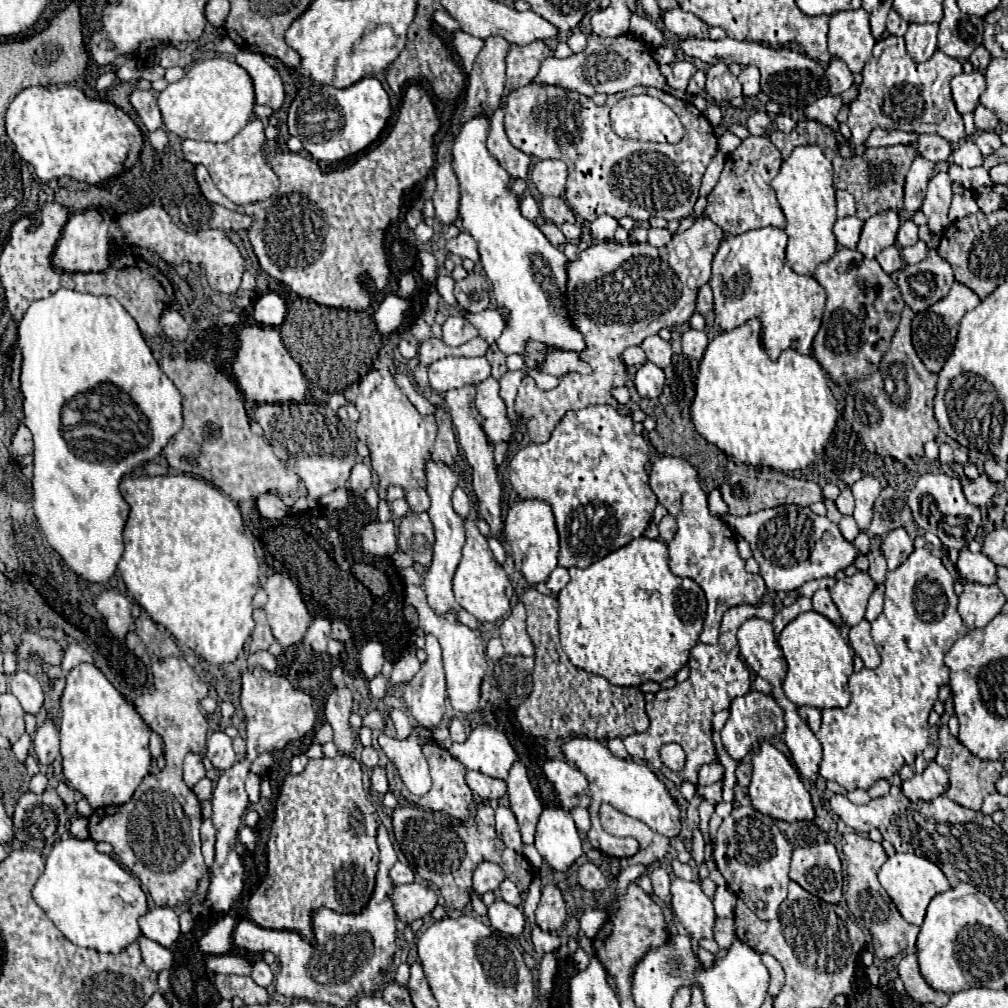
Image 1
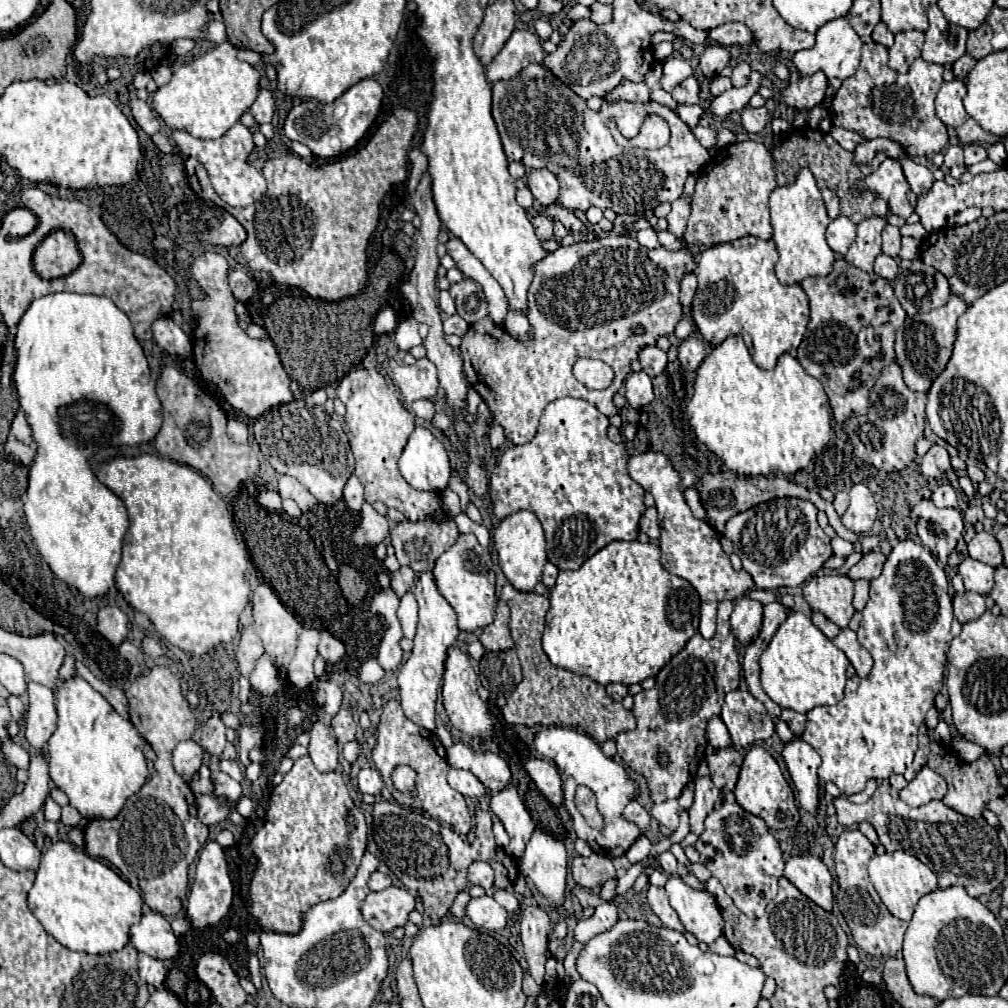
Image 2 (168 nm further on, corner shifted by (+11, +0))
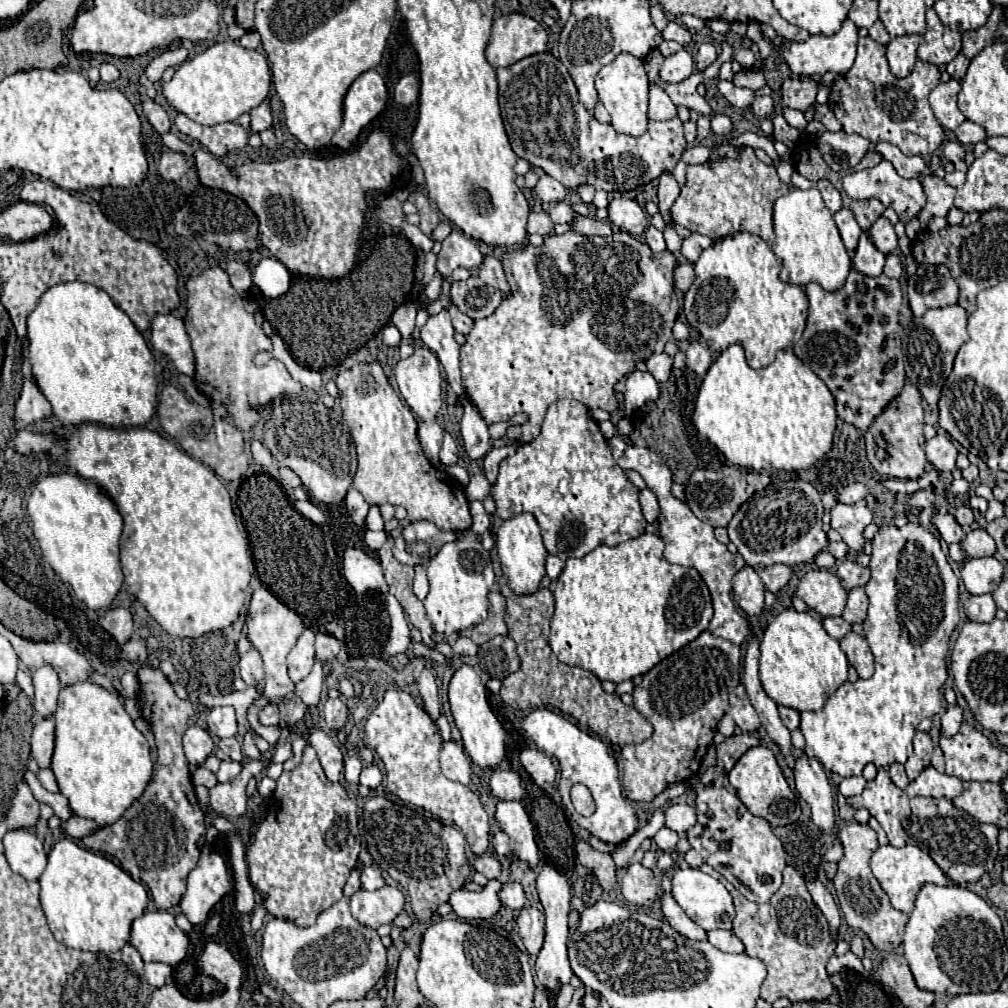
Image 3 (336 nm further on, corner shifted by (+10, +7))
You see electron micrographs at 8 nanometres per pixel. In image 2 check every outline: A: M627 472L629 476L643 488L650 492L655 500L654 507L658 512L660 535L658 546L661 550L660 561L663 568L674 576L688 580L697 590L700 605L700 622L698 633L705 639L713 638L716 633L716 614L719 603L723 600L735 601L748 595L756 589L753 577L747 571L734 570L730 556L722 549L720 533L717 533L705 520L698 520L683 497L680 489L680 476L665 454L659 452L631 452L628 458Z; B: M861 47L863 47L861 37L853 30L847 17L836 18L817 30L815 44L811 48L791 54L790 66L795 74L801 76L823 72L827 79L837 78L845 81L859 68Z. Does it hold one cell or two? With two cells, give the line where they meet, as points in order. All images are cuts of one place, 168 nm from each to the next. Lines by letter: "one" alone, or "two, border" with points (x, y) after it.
A: one
B: one

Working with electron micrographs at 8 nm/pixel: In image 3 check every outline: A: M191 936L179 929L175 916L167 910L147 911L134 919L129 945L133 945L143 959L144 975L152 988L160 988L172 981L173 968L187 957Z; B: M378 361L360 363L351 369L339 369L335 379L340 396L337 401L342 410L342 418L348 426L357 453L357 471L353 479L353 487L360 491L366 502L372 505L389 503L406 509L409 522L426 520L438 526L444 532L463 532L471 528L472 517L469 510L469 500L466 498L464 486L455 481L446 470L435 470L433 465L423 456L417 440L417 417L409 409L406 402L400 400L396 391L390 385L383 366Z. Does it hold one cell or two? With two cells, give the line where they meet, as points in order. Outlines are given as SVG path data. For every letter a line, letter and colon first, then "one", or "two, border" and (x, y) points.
A: two, border (144, 963), (146, 961), (166, 962), (173, 967)
B: one

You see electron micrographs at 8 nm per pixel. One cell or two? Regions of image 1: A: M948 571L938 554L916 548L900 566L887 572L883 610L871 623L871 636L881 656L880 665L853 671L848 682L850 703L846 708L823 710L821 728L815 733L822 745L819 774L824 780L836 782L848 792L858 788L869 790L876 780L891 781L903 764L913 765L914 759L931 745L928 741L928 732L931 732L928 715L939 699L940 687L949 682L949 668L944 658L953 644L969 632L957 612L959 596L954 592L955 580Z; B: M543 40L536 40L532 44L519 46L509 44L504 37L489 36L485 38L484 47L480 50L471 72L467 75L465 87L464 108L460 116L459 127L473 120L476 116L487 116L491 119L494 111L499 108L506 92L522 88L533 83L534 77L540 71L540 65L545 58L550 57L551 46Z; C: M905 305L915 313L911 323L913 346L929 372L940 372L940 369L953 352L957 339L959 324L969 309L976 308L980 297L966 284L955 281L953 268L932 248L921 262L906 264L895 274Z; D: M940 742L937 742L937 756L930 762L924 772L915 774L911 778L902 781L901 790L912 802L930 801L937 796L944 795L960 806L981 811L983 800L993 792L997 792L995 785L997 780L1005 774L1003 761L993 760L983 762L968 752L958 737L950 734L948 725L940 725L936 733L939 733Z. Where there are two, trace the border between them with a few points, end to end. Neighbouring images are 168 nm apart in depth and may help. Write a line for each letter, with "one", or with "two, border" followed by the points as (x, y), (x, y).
A: one
B: two, border (510, 45), (504, 59), (504, 88), (506, 91)
C: two, border (955, 281), (950, 286), (946, 295), (926, 309), (915, 313)
D: two, border (934, 761), (947, 774), (948, 785), (943, 792), (944, 794)

